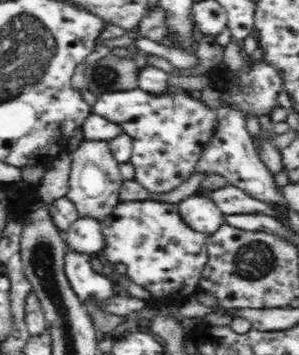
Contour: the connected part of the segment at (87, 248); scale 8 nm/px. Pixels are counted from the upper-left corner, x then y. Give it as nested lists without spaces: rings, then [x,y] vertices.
[[[92,217],[77,218],[62,237],[66,239],[69,251],[91,254],[103,249],[101,223]]]

